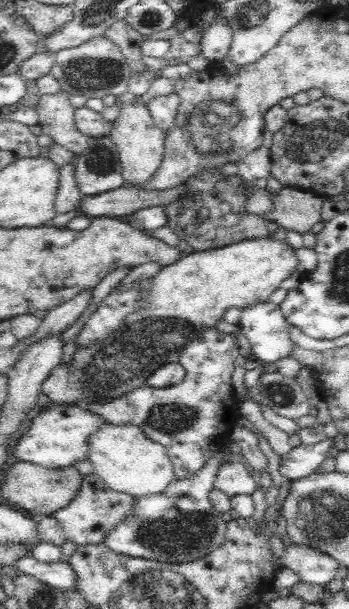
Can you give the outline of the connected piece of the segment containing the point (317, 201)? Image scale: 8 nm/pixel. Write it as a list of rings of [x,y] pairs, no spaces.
[[[285,186],[276,196],[271,194],[273,211],[263,215],[267,221],[276,221],[289,231],[309,233],[321,220],[323,198],[312,192]]]

